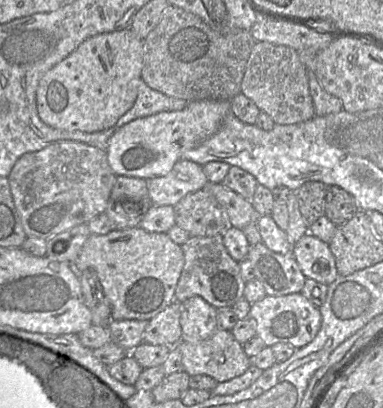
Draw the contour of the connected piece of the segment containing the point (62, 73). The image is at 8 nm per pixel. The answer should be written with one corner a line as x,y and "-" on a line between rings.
130,28
102,33
83,41
39,81
37,112
49,127
94,133
113,127
138,96
143,68
143,40

